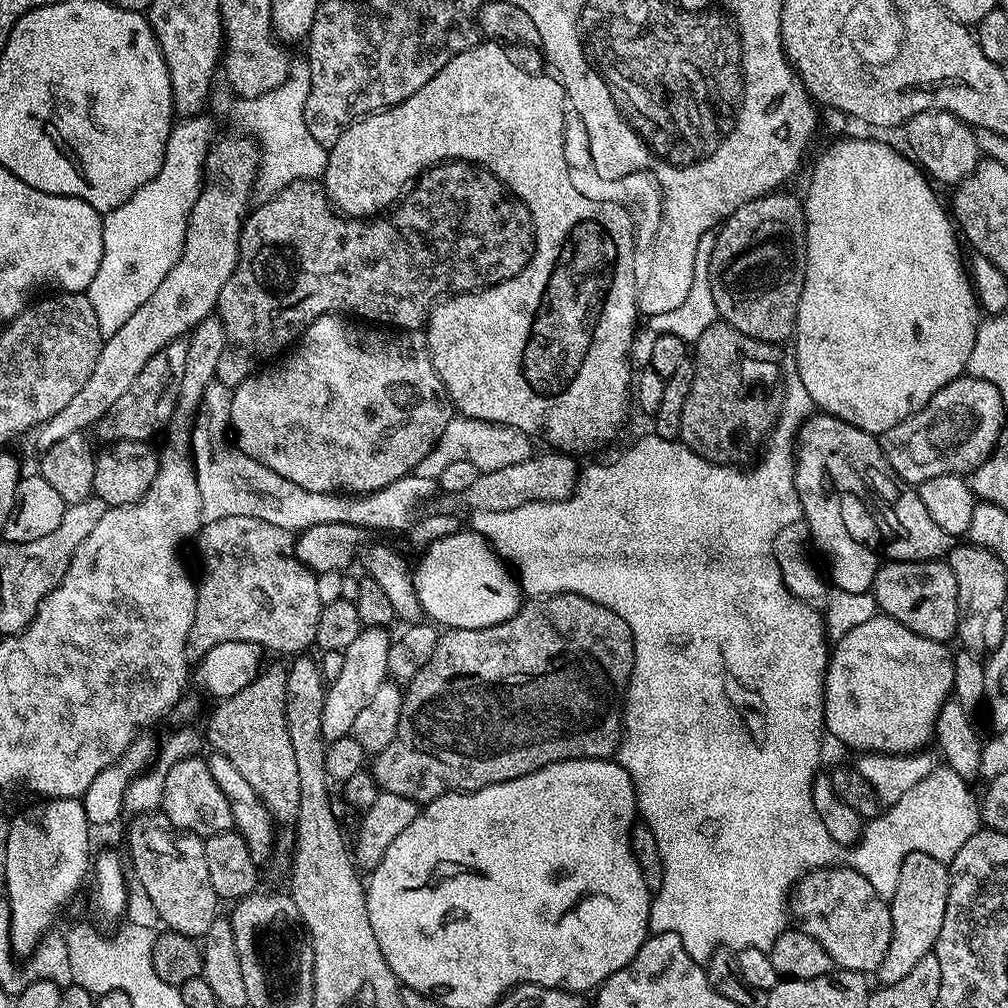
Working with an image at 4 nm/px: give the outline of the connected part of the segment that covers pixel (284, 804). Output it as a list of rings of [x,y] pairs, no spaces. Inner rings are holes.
[[[282,663],[272,664],[263,669],[260,675],[256,676],[248,686],[242,686],[242,690],[238,690],[238,694],[233,696],[225,696],[219,701],[220,704],[208,716],[208,736],[206,732],[206,740],[212,743],[210,746],[212,752],[221,752],[226,758],[230,758],[230,762],[234,762],[234,766],[242,773],[242,778],[246,778],[246,782],[250,782],[250,787],[254,789],[254,794],[258,794],[258,798],[262,798],[262,802],[266,806],[266,810],[272,816],[273,821],[277,825],[291,825],[295,821],[298,814],[298,806],[300,805],[300,791],[298,790],[298,766],[294,759],[294,746],[290,743],[290,730],[286,726],[286,678],[288,677],[287,667]]]

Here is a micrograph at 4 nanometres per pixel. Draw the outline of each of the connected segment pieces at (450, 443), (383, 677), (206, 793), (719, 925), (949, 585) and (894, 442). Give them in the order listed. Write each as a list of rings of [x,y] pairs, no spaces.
[[[456,414],[451,422],[445,424],[442,438],[436,440],[430,454],[426,454],[422,462],[418,462],[415,475],[439,481],[442,470],[446,470],[446,466],[451,466],[454,462],[474,462],[480,472],[502,470],[502,466],[514,466],[514,462],[529,460],[534,455],[532,444],[533,437],[514,426],[491,424],[488,420],[475,420]]]
[[[365,627],[346,646],[342,658],[342,671],[336,676],[331,677],[324,693],[324,705],[322,706],[322,726],[320,733],[325,741],[331,742],[342,738],[351,733],[354,726],[354,718],[358,718],[358,713],[370,702],[374,690],[382,686],[389,679],[387,670],[387,650],[390,643],[388,628],[369,628]]]
[[[199,755],[182,758],[170,766],[170,774],[166,774],[166,786],[162,786],[160,808],[174,827],[201,838],[222,834],[232,828],[230,802],[226,802],[226,794],[218,790],[218,782],[214,782],[214,774],[210,774],[207,759]]]
[[[771,431],[759,459],[747,470],[734,466],[732,476],[740,476],[744,484],[748,484],[748,480],[756,480],[756,488],[744,496],[744,492],[740,492],[740,484],[736,484],[736,492],[732,492],[732,496],[724,496],[724,492],[720,492],[720,500],[712,500],[712,463],[694,454],[694,450],[680,440],[649,434],[634,441],[617,460],[609,464],[592,464],[585,472],[583,469],[575,492],[564,500],[535,500],[526,502],[526,506],[514,506],[514,510],[486,510],[472,512],[470,516],[471,531],[483,536],[505,561],[511,564],[512,560],[511,567],[525,597],[556,596],[559,592],[578,594],[614,610],[614,614],[626,622],[634,642],[634,666],[624,694],[622,735],[615,759],[634,782],[639,819],[654,834],[654,842],[658,842],[658,854],[662,858],[662,886],[652,896],[648,927],[653,933],[678,934],[686,954],[701,962],[707,962],[718,948],[771,948],[789,927],[790,893],[796,881],[813,868],[835,865],[842,852],[841,845],[826,834],[826,826],[822,826],[812,801],[812,781],[820,764],[820,739],[826,736],[824,671],[828,668],[830,640],[828,644],[824,620],[816,613],[819,611],[813,605],[794,598],[782,582],[774,555],[778,534],[802,516],[796,489],[796,449],[780,460],[780,456],[776,456],[776,435]]]
[[[943,559],[934,560],[890,560],[881,563],[870,589],[876,598],[876,607],[894,622],[906,626],[922,638],[934,638],[948,642],[956,636],[958,626],[958,582],[954,582],[954,570]]]
[[[962,375],[942,386],[922,410],[910,414],[898,426],[879,437],[884,460],[907,484],[919,486],[942,474],[967,477],[992,453],[1000,432],[1006,427],[1002,394],[990,382]]]

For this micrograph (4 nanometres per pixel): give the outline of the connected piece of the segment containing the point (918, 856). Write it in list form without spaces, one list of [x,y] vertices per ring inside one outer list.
[[[921,852],[910,854],[902,862],[898,890],[894,890],[890,901],[890,950],[886,950],[886,958],[882,958],[880,967],[874,973],[880,984],[898,982],[921,958],[926,958],[926,954],[935,949],[938,930],[942,930],[942,918],[946,918],[946,898],[950,898],[948,870],[949,865],[945,861]]]

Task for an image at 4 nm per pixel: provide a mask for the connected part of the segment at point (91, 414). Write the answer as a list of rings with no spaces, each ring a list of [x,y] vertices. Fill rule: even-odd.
[[[247,134],[224,136],[208,149],[204,163],[204,187],[194,202],[194,210],[186,226],[184,249],[178,262],[162,278],[162,286],[118,326],[113,336],[101,343],[94,374],[86,378],[86,386],[54,418],[35,429],[36,444],[40,450],[53,446],[75,432],[84,432],[100,420],[130,390],[134,378],[142,374],[142,366],[154,358],[170,342],[187,337],[202,318],[216,312],[218,294],[240,261],[240,232],[244,218],[254,200],[256,178],[260,174],[260,150],[257,141]]]

